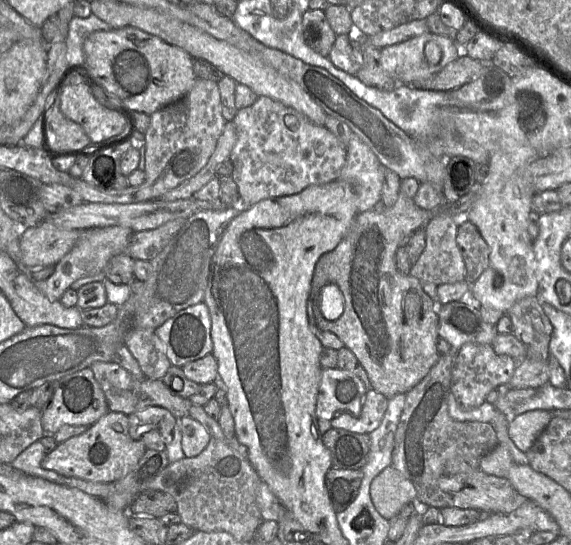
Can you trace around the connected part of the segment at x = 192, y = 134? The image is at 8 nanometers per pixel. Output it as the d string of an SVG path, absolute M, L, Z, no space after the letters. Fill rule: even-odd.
M197 79L186 95L151 114L151 124L145 133L146 179L141 185L102 190L81 178L72 177L71 186L68 187L80 194L85 202L131 204L156 200L193 177L206 165L225 124L218 84L210 80Z

